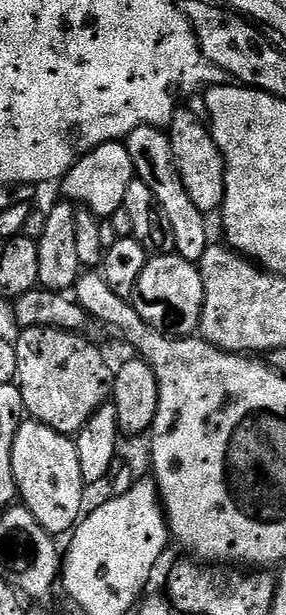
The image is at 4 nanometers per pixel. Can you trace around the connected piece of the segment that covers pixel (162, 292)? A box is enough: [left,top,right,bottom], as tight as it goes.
[130,254,204,336]

